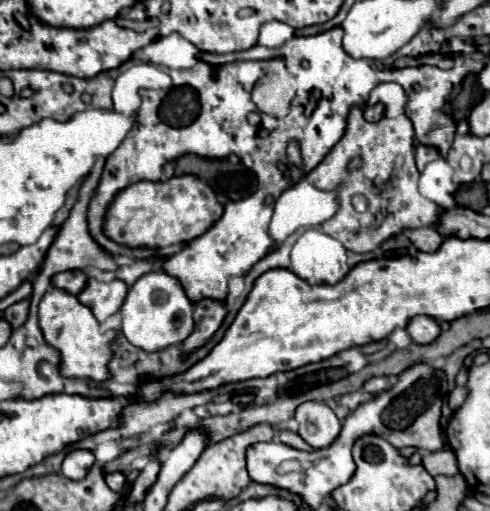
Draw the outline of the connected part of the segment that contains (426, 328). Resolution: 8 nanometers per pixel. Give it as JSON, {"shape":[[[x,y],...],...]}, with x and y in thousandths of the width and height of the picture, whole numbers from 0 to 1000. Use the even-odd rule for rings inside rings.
{"shape":[[[849,616],[829,648],[837,652],[837,659],[845,663],[845,671],[857,671],[857,675],[869,675],[869,671],[882,671],[894,656],[898,656],[898,636],[886,620],[873,620],[873,616]]]}

